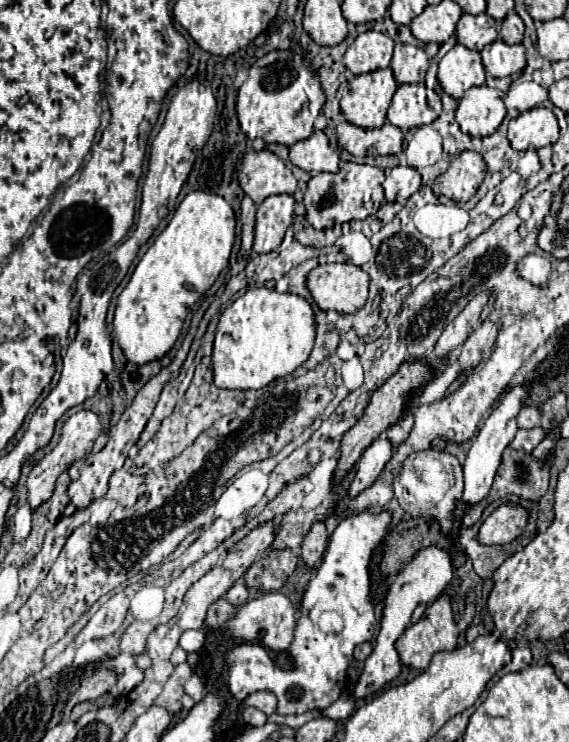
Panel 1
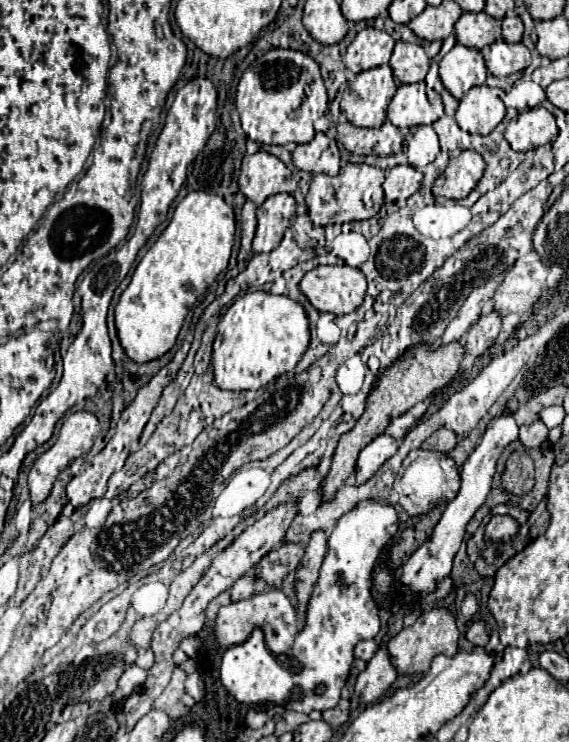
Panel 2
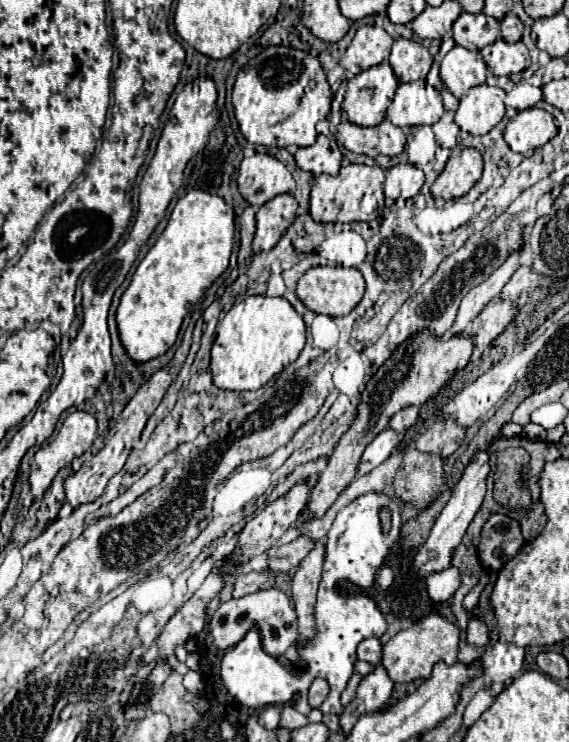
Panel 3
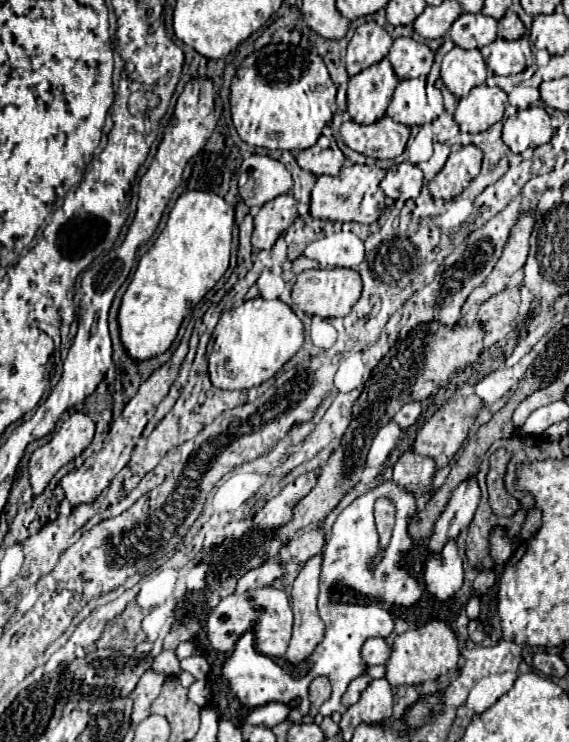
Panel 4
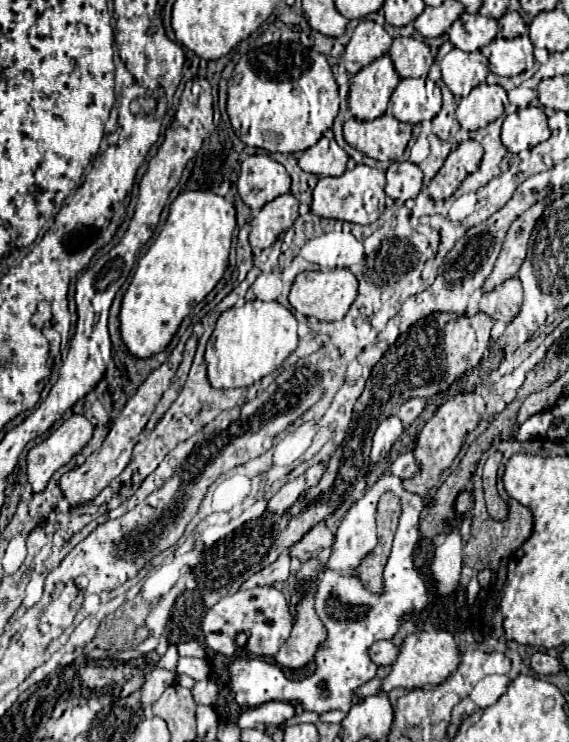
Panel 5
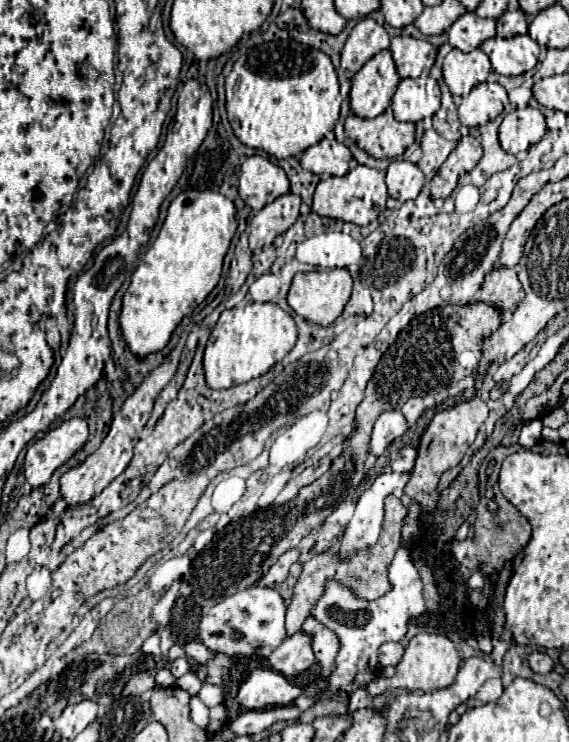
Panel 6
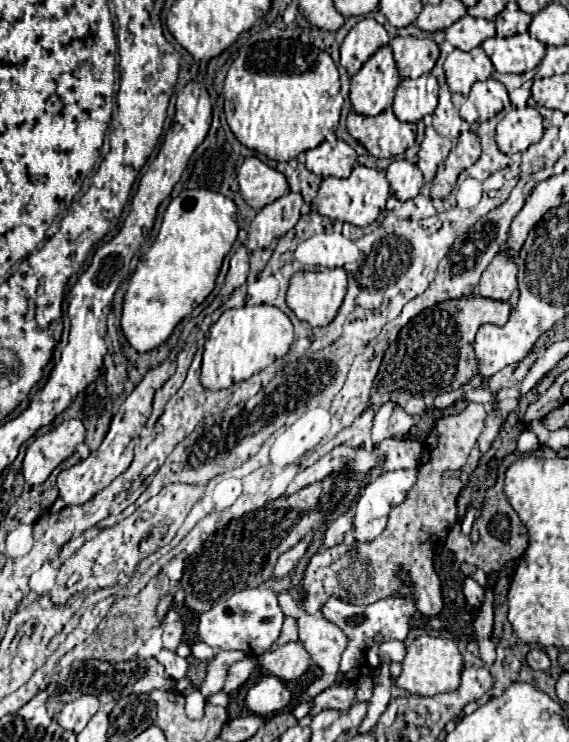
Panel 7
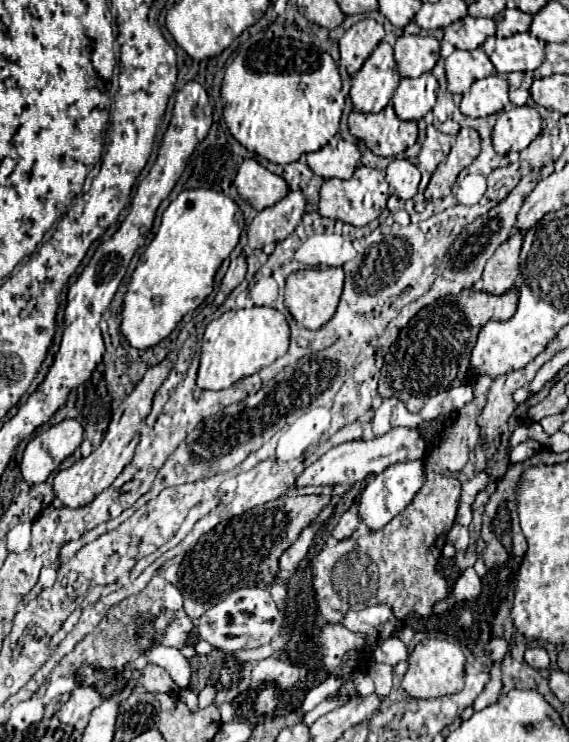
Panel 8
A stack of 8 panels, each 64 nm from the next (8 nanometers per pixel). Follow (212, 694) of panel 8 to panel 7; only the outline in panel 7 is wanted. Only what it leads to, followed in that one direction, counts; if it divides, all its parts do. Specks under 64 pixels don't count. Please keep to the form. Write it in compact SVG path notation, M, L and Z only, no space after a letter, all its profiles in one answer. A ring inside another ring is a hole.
M286 616L286 620L284 620L284 628L282 628L282 634L280 634L278 642L269 648L267 653L274 651L274 648L278 648L278 646L282 646L284 642L296 640L296 634L298 634L298 624L296 624L296 618L292 618L292 616ZM218 652L206 666L206 678L204 682L200 684L200 692L202 696L210 696L218 690L222 690L224 682L226 682L226 672L228 668L242 660L246 656L244 652Z

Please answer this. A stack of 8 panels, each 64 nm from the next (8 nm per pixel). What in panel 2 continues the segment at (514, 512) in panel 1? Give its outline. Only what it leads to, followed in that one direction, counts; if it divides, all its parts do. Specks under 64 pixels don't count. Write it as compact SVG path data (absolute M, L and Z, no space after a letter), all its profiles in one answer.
M496 514L490 518L490 522L486 524L486 530L484 530L484 536L492 542L498 542L498 540L510 540L516 532L518 532L518 522L512 518L512 516L502 516L502 514Z

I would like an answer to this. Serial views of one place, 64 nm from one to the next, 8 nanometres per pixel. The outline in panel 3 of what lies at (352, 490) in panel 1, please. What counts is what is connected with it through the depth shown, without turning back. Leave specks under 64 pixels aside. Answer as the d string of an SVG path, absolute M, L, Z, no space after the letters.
M390 428L382 430L364 450L360 464L358 464L358 476L364 476L368 472L372 472L376 466L380 466L390 454L392 450L398 446L398 434Z

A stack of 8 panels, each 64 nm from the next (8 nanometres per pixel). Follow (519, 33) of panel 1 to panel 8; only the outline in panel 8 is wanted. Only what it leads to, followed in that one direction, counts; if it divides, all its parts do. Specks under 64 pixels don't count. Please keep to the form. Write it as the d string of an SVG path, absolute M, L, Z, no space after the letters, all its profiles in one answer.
M514 8L514 10L502 10L498 16L494 16L496 22L496 36L512 36L518 32L528 32L532 24L532 16Z

